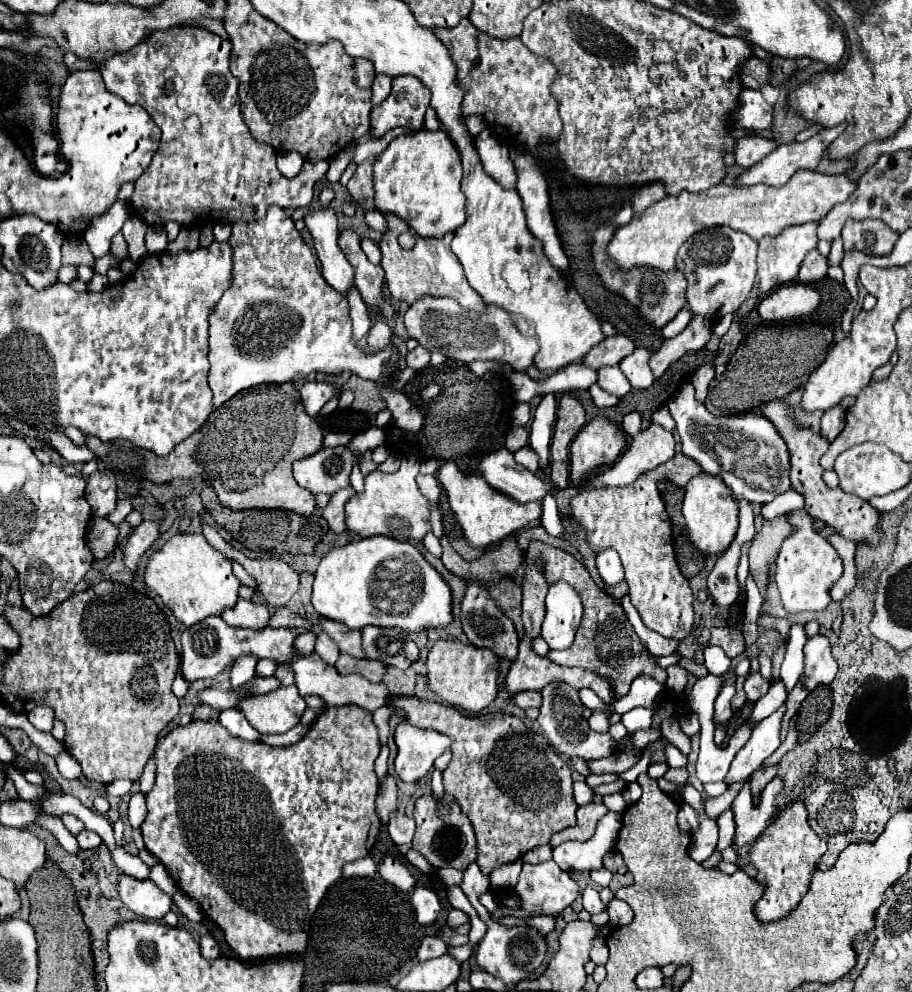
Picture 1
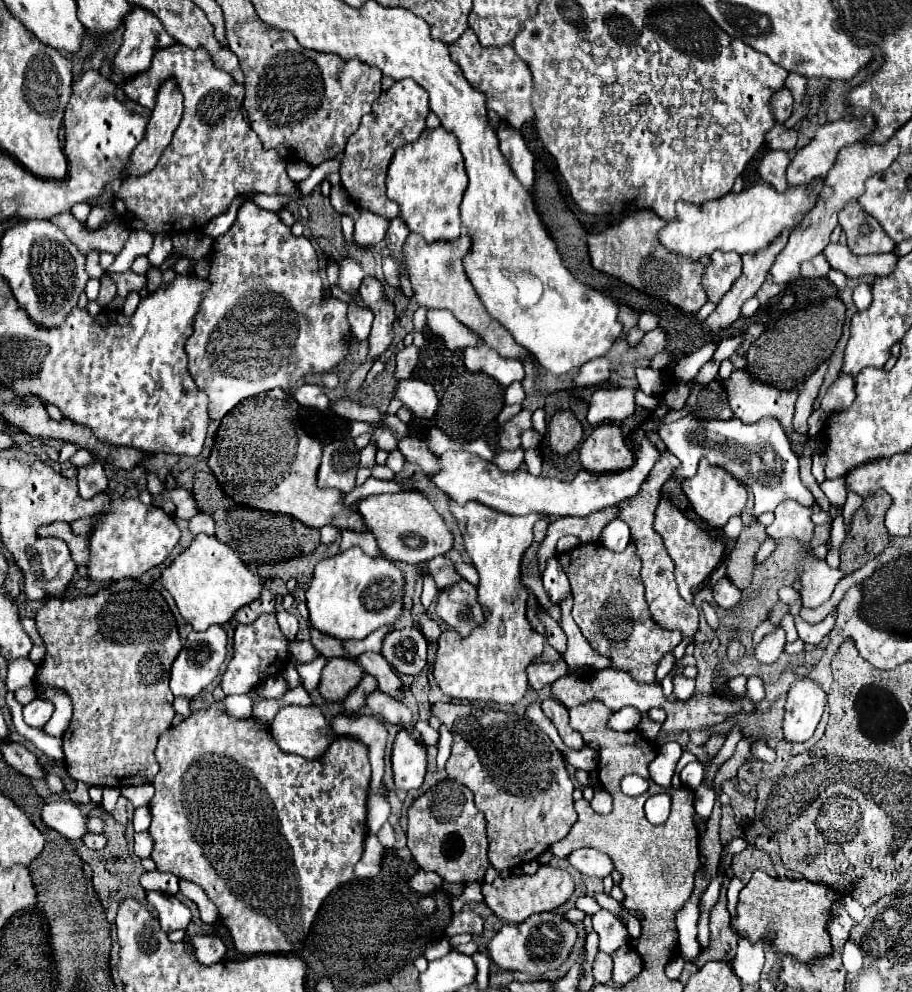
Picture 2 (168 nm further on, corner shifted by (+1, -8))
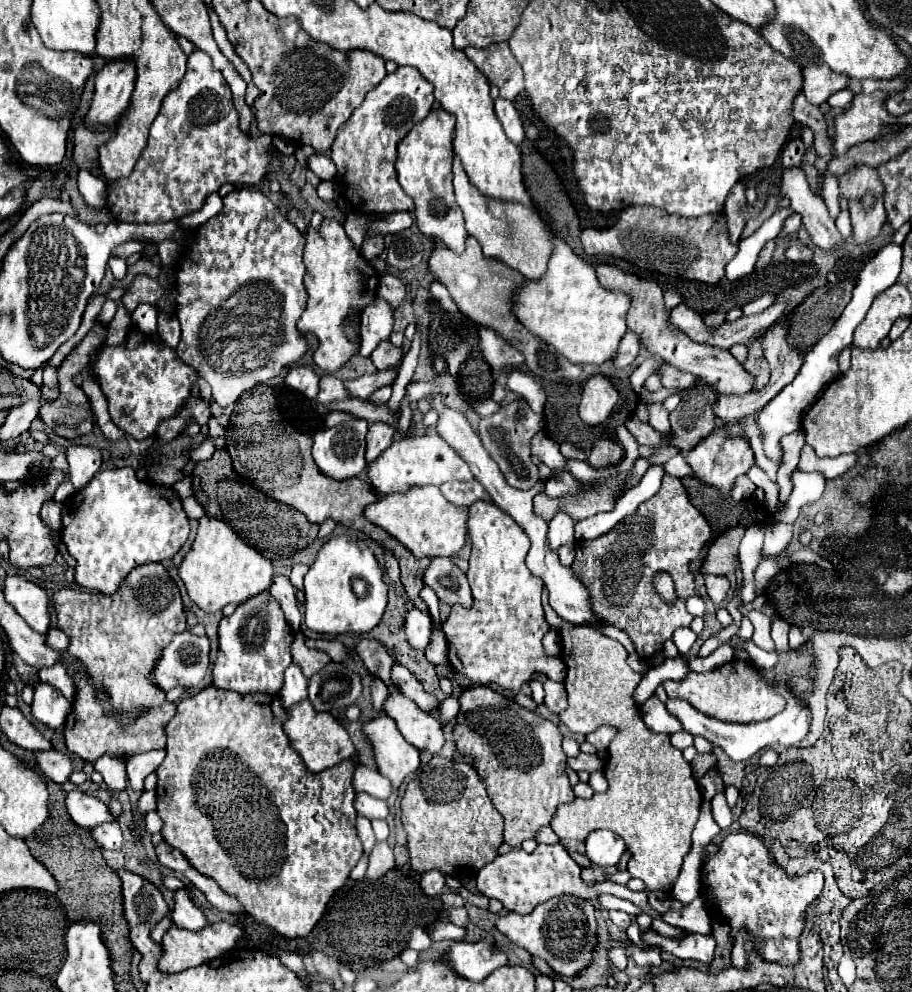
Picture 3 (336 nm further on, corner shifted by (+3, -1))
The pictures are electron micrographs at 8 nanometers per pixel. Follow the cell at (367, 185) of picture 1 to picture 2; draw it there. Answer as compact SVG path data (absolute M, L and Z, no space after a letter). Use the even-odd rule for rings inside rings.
M412 79L396 81L390 89L380 93L376 103L372 103L372 113L362 117L358 131L348 139L344 147L344 157L340 163L342 185L356 207L368 209L376 215L384 215L390 219L400 215L400 207L396 207L396 203L386 197L386 171L394 151L420 137L426 127L428 113L428 93Z

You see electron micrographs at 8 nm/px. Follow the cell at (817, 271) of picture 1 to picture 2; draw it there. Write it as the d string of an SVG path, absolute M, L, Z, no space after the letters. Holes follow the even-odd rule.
M822 253L810 259L808 263L804 263L804 267L800 267L802 277L826 277L828 271L830 271L830 265Z

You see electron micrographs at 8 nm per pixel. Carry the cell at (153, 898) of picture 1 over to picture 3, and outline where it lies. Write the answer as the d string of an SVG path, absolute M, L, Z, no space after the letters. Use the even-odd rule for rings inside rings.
M176 890L174 892L174 908L170 912L172 922L178 928L186 928L186 930L200 930L206 926L206 916L202 914L202 910L198 910L188 892L186 890Z

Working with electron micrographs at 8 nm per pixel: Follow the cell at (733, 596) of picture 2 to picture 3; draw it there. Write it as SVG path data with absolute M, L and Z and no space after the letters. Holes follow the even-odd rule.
M704 574L706 578L706 590L708 590L708 596L714 604L722 604L728 596L728 590L730 590L730 582L726 576L714 576L714 574Z

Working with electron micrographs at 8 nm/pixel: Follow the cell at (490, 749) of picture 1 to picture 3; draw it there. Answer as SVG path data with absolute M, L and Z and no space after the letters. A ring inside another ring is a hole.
M466 688L458 702L460 710L454 726L456 752L472 758L472 766L480 780L484 780L494 808L504 816L504 844L520 848L542 826L550 826L560 804L574 801L566 776L568 758L562 752L564 736L556 724L490 688Z

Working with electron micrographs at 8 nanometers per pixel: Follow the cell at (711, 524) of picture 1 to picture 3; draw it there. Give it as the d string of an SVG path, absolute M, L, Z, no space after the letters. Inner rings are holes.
M716 430L710 436L702 438L688 454L686 454L686 462L690 464L694 478L700 480L706 486L712 486L716 490L720 490L722 494L730 492L734 488L734 480L740 474L746 474L752 464L754 464L754 452L750 450L750 446L744 440L730 440L730 436L726 436L726 432Z

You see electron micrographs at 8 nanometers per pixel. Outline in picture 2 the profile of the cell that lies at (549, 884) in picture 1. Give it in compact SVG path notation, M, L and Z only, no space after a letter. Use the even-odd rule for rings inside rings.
M578 897L578 901L576 901L576 907L578 909L582 909L582 911L586 911L588 915L594 915L594 911L600 911L602 907L596 903L596 899L592 899L592 897Z

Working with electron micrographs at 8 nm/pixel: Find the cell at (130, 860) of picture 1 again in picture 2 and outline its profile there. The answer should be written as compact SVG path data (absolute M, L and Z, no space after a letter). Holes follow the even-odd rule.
M160 871L144 873L140 883L146 891L160 891L160 893L168 893L168 895L178 893L178 877L174 877L172 873L160 873Z

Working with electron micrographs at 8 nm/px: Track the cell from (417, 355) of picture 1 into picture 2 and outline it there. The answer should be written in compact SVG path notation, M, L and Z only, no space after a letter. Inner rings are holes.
M410 345L398 351L396 355L396 369L394 369L394 379L408 379L418 363L418 347Z

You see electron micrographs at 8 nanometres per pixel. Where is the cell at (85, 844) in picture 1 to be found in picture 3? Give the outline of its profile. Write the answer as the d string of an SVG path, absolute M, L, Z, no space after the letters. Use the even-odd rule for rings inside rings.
M118 822L94 826L94 828L90 828L90 836L92 836L92 840L96 840L106 850L116 850L122 846L122 832L120 832Z

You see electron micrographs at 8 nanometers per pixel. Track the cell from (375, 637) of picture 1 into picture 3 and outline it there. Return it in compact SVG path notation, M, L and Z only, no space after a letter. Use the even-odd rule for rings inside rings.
M418 608L408 610L406 622L404 622L404 634L408 644L414 650L420 650L420 652L426 650L426 646L430 644L431 628L432 620L428 614L418 612Z

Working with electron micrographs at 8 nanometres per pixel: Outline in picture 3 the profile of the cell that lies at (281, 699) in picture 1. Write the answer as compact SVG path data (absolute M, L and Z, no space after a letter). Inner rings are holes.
M300 700L298 704L292 704L290 708L286 708L286 714L288 714L284 722L286 736L290 738L292 748L298 752L298 756L302 758L310 772L322 772L350 756L356 756L356 748L350 742L350 736L344 730L344 726L332 714L316 712L310 700Z

